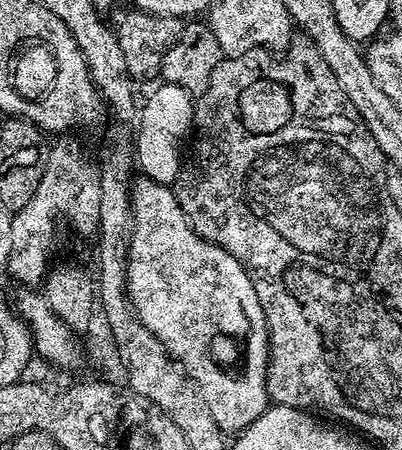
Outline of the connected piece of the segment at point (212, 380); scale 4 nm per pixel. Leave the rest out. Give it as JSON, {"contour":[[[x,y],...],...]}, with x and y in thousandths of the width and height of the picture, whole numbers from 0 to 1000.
{"contour":[[[366,396],[326,411],[328,527],[318,533],[318,673],[341,707],[403,760],[488,853],[550,960],[595,964],[672,904],[667,887],[667,718],[617,604],[552,547],[507,533],[473,502],[435,424]]]}

